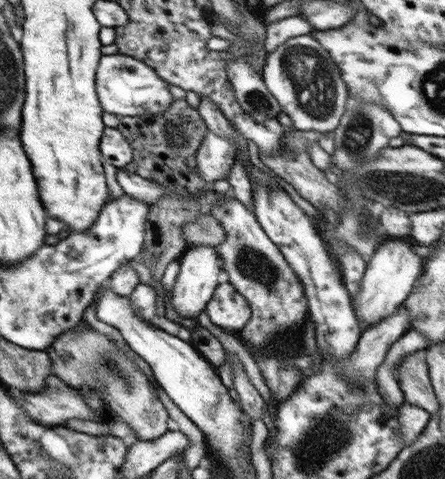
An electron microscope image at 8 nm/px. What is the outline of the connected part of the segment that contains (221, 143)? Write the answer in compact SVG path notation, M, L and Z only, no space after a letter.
M208 130L198 148L196 158L201 178L209 187L216 180L226 179L229 176L237 150L234 142Z

